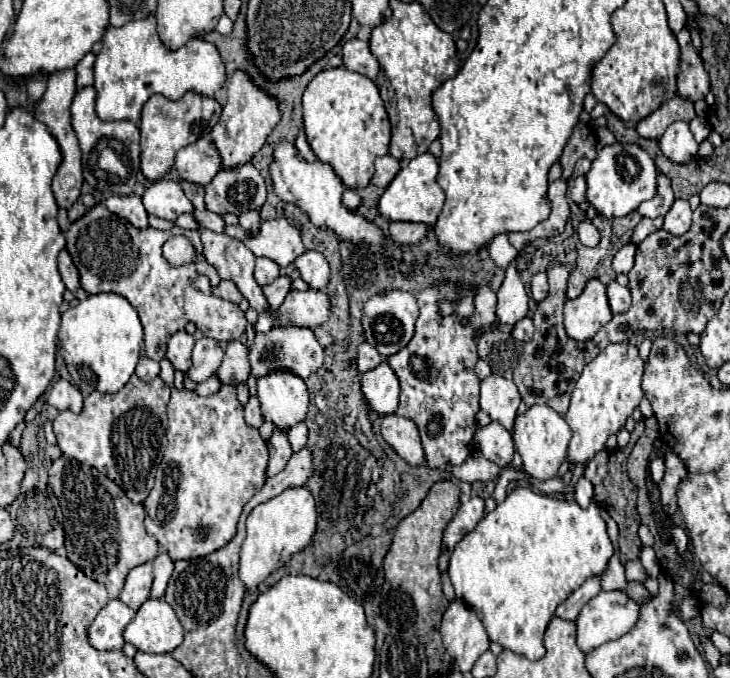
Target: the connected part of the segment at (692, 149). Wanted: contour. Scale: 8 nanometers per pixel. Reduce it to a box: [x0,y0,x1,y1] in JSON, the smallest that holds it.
[659,122,699,164]

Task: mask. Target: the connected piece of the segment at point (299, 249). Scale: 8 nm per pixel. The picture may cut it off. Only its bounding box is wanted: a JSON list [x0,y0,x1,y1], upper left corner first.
[225,218,305,268]

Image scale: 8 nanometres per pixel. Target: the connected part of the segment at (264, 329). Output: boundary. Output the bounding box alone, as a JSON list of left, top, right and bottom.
[255,314,276,333]

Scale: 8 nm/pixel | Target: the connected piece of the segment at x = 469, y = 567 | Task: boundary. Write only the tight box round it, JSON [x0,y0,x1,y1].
[449,488,613,660]

